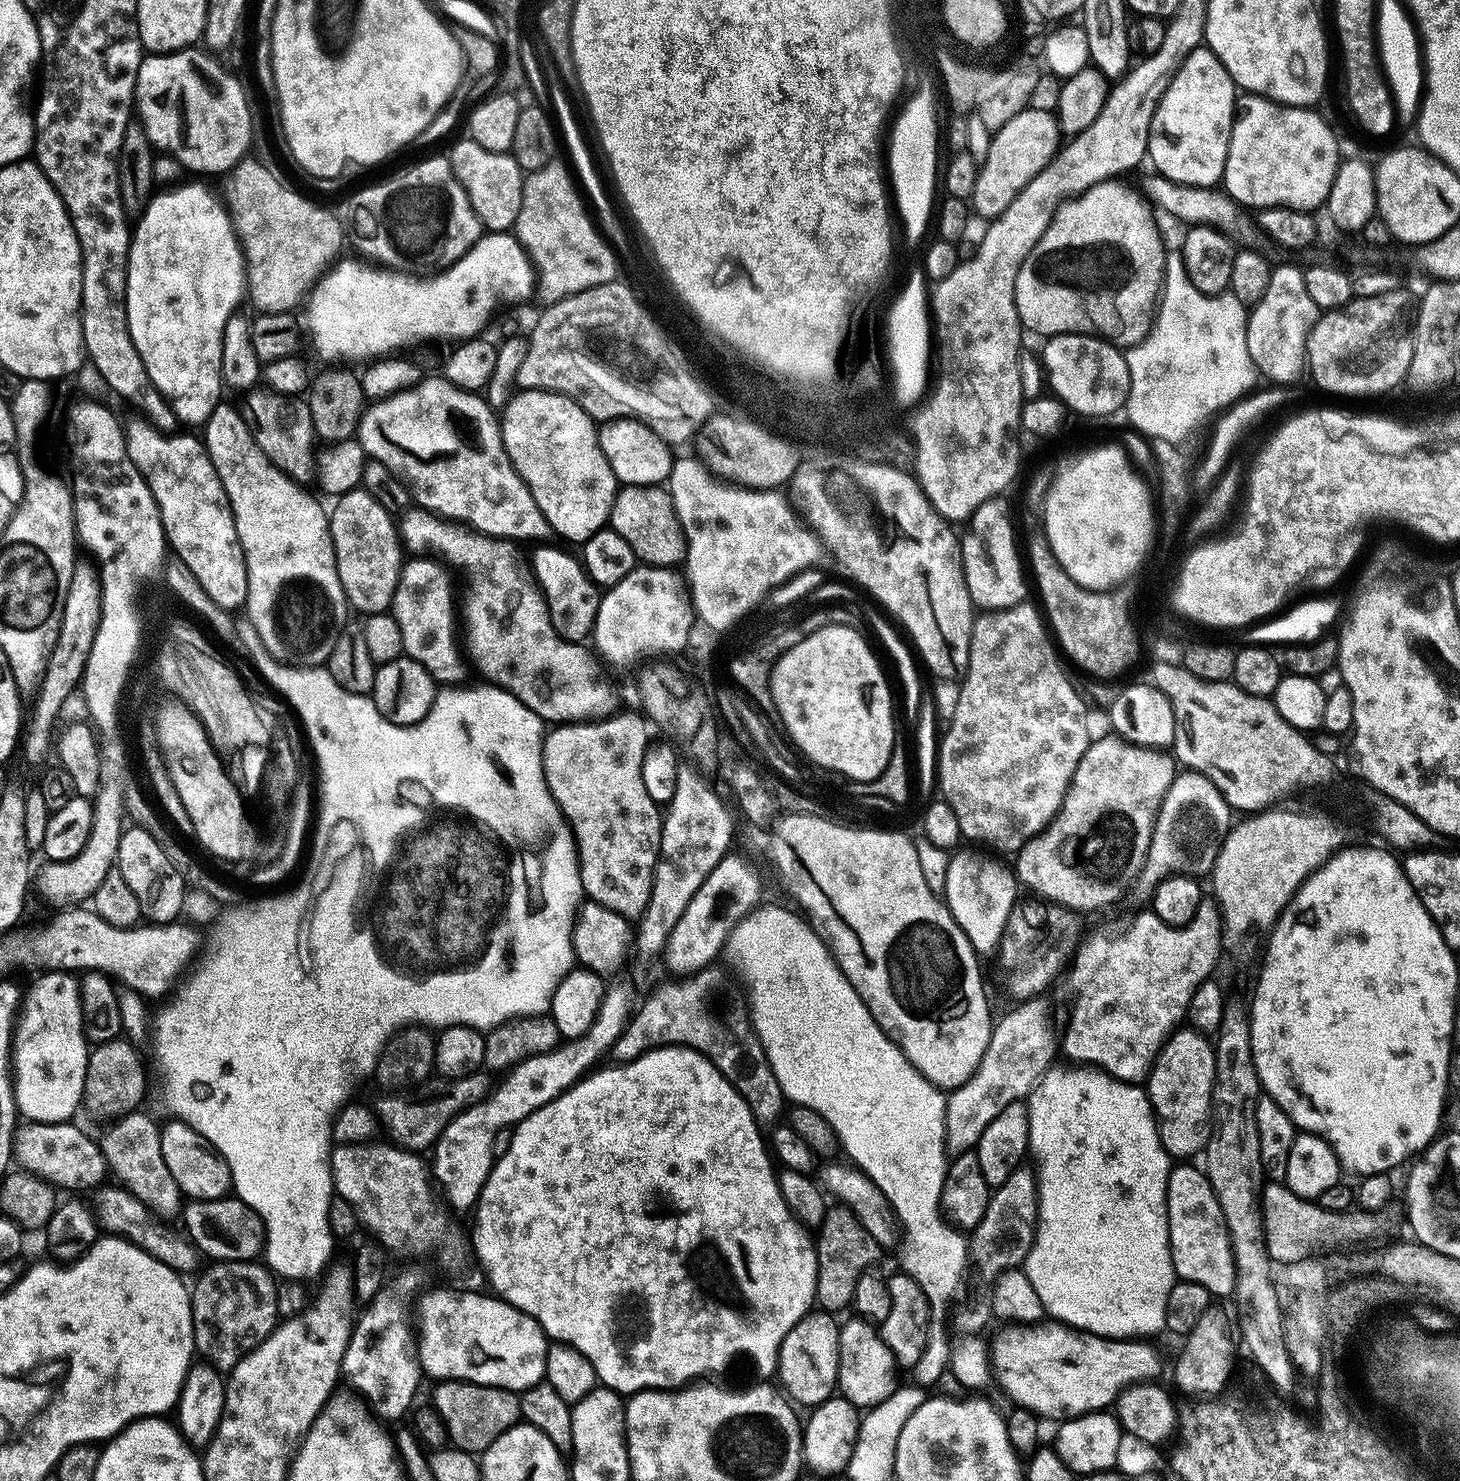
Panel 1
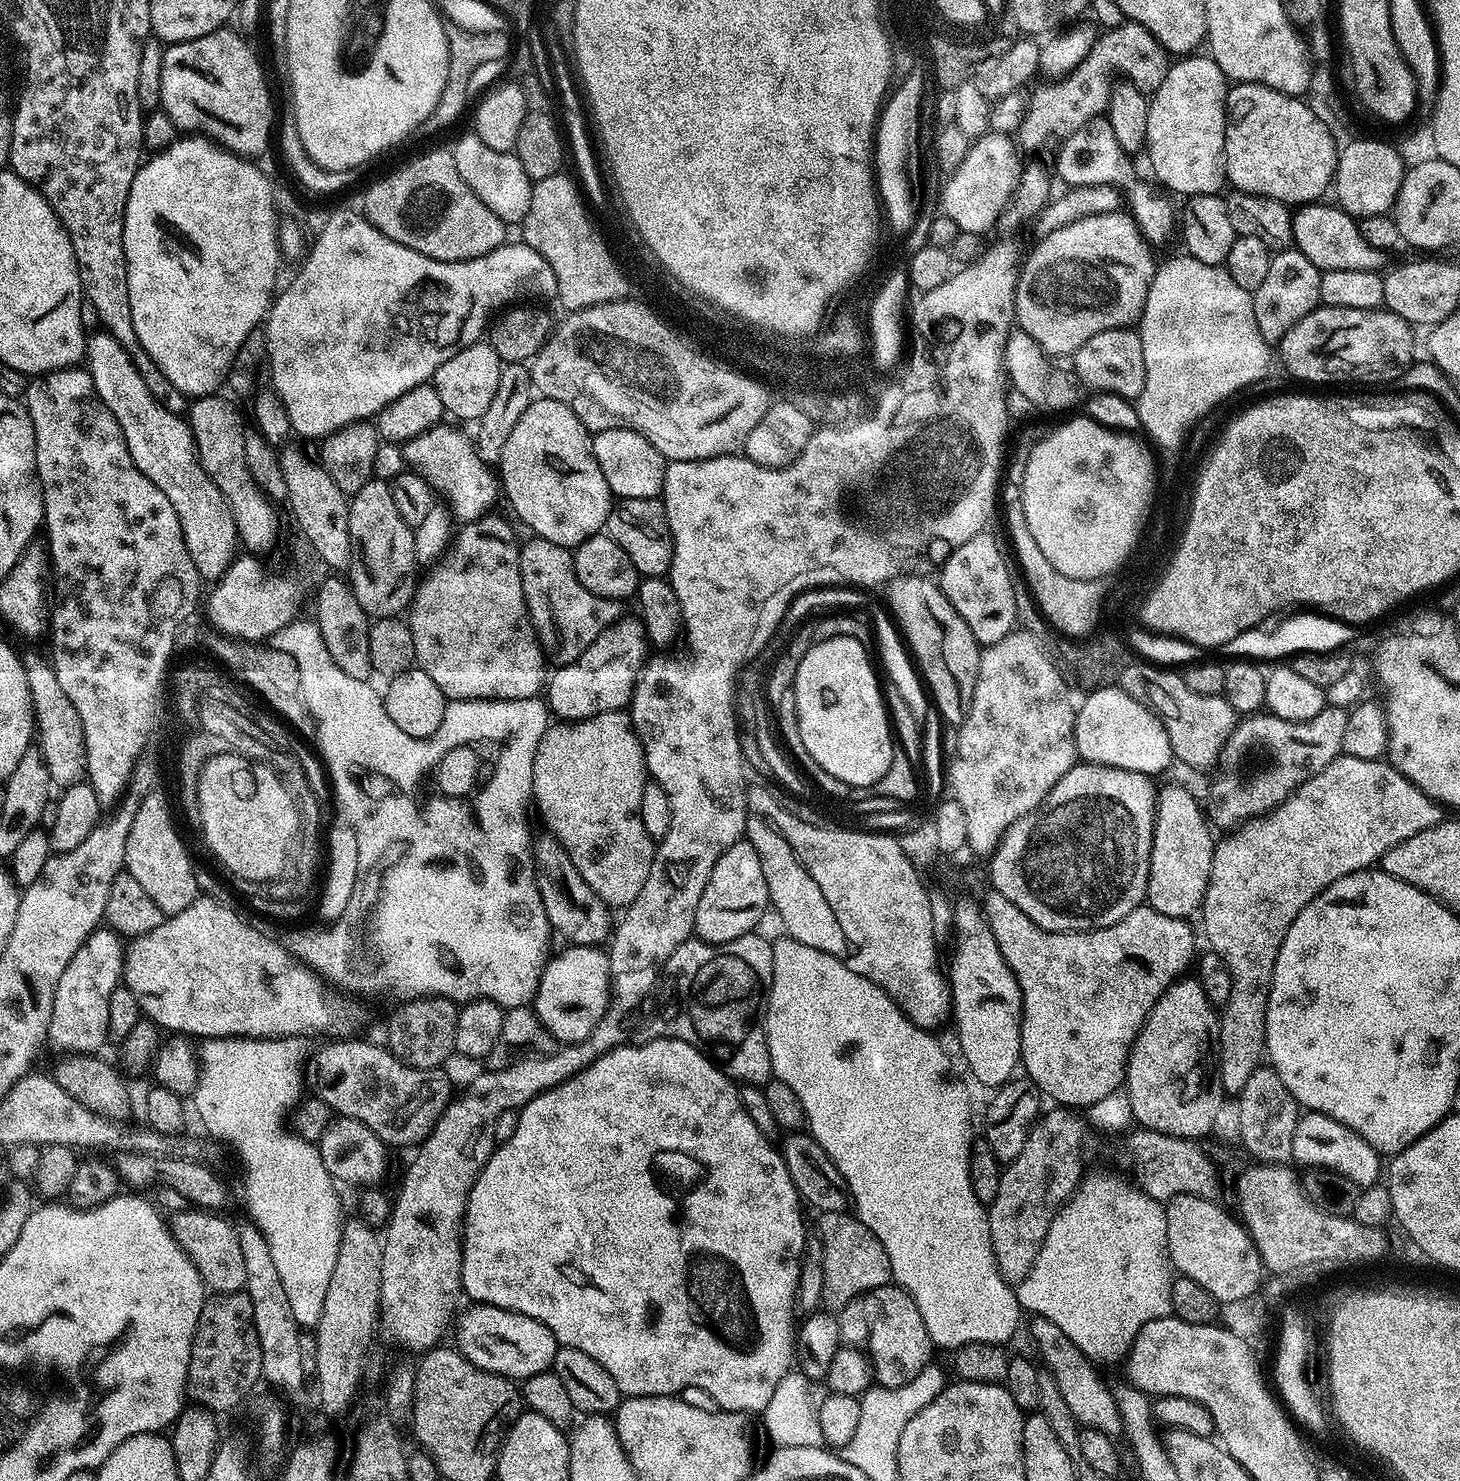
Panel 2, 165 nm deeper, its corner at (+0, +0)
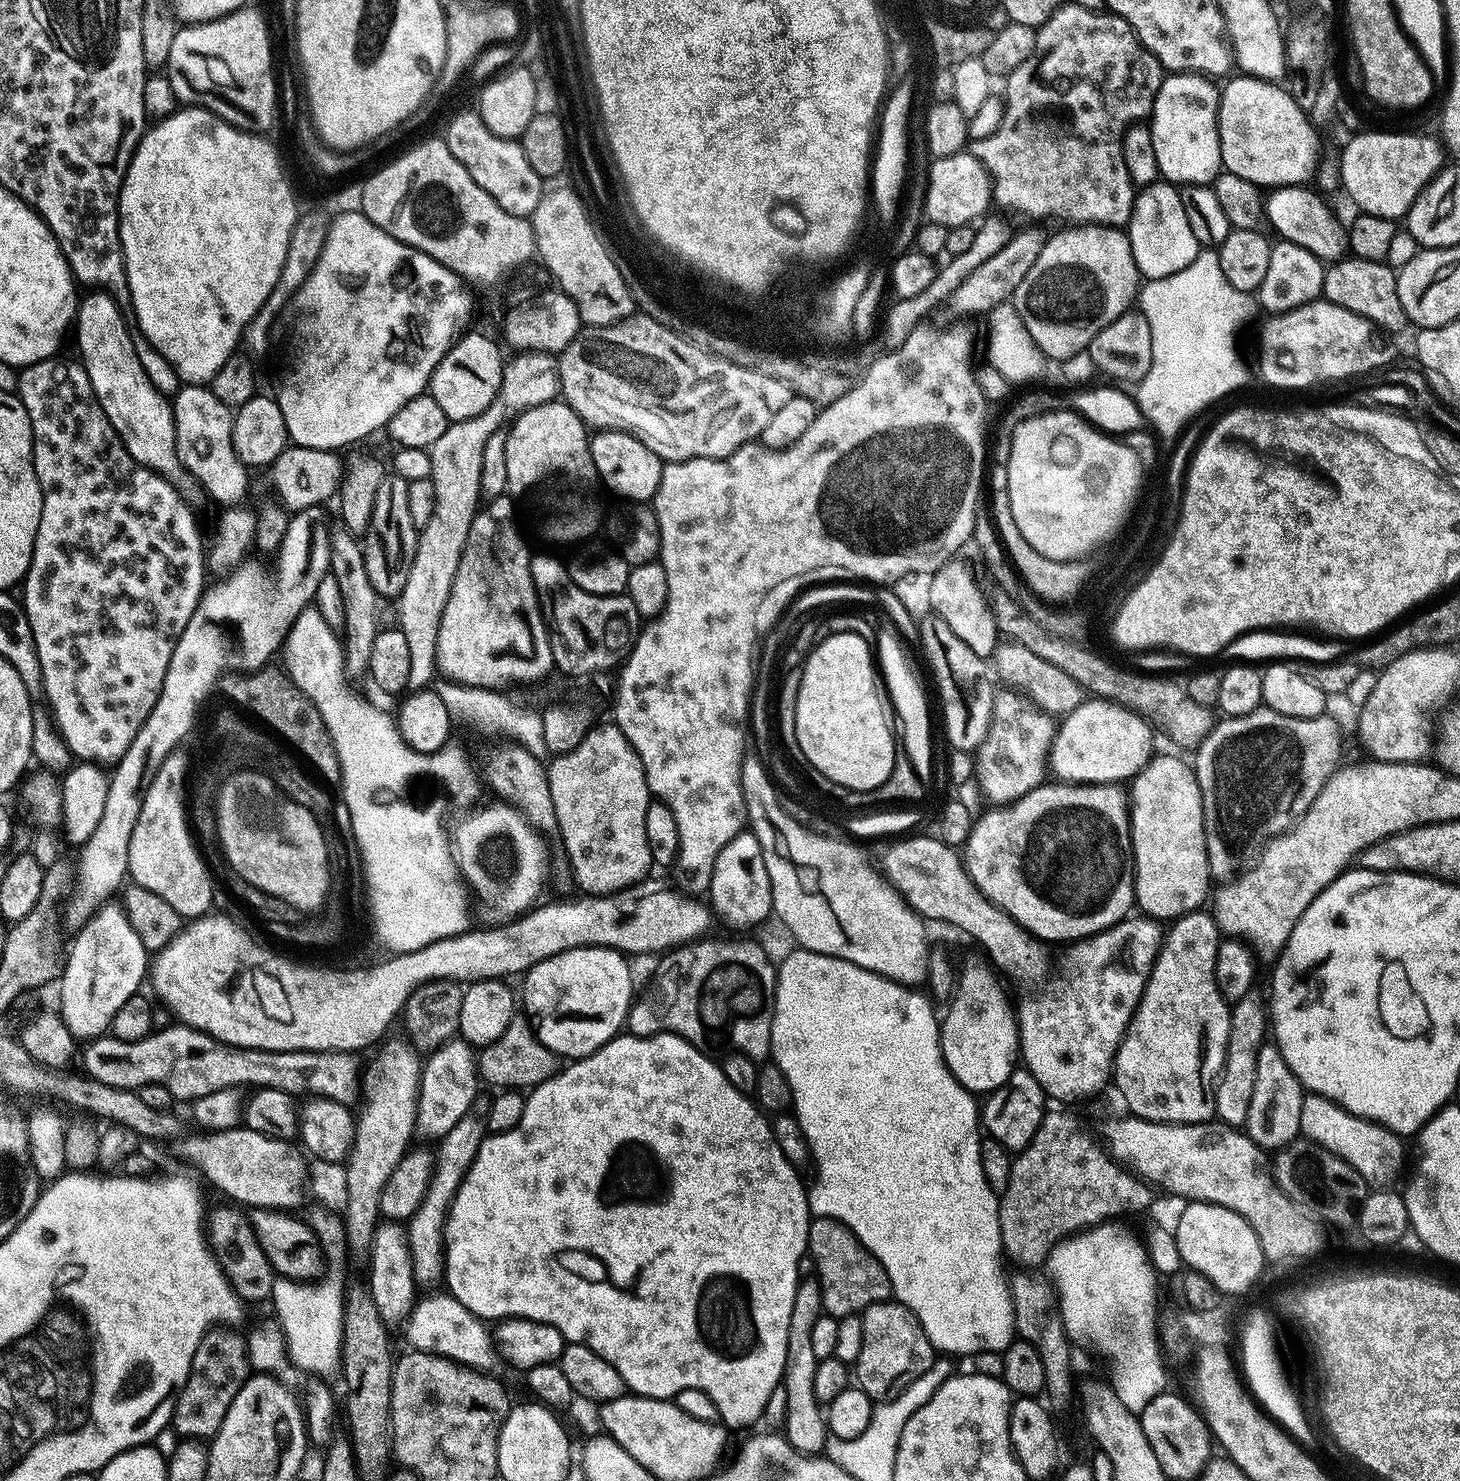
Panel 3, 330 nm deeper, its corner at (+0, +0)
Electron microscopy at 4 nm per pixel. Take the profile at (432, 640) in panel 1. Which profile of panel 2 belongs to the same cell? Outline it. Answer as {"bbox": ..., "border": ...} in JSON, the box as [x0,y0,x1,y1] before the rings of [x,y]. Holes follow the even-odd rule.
{"bbox":[406,514,546,700],"border":[[[485,514],[480,519],[474,520],[463,525],[464,528],[455,533],[450,547],[444,555],[439,557],[431,565],[428,573],[423,573],[422,579],[417,583],[416,593],[412,595],[412,603],[406,612],[406,623],[410,634],[414,638],[414,654],[416,655],[416,664],[430,678],[434,678],[438,690],[448,700],[534,700],[545,691],[546,672],[544,676],[544,664],[546,657],[543,648],[540,647],[536,630],[532,626],[532,621],[528,618],[528,607],[522,594],[522,576],[520,574],[520,550],[521,541],[516,541],[516,532],[503,520],[495,514]]]}

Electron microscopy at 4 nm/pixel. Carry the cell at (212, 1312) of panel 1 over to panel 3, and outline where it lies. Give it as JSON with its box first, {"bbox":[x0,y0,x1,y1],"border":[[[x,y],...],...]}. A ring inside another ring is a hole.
{"bbox":[171,1333,250,1440],"border":[[[208,1333],[199,1343],[186,1386],[172,1412],[171,1427],[183,1439],[208,1440],[215,1436],[234,1396],[250,1375],[245,1339],[236,1334],[218,1333]]]}

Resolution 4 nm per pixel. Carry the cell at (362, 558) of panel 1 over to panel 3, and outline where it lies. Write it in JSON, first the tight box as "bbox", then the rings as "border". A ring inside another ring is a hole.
{"bbox":[362,475,418,598],"border":[[[385,475],[378,490],[378,498],[374,500],[371,526],[362,538],[366,574],[370,574],[370,586],[374,586],[374,590],[382,598],[399,597],[406,586],[406,578],[410,578],[410,566],[414,563],[418,530],[410,519],[409,483],[401,476]]]}

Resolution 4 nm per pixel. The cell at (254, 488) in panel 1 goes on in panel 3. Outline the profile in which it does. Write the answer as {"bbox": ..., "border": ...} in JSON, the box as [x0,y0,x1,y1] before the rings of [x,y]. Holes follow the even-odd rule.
{"bbox":[171,384,249,506],"border":[[[184,384],[171,401],[176,423],[176,449],[180,465],[220,506],[236,506],[248,492],[249,469],[236,457],[232,441],[233,409],[214,398],[211,387]]]}

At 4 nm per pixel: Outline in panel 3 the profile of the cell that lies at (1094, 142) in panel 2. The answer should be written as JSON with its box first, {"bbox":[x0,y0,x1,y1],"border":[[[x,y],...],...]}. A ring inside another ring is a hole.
{"bbox":[1126,180,1202,280],"border":[[[1165,180],[1156,181],[1141,189],[1132,208],[1132,216],[1126,225],[1131,253],[1141,277],[1146,280],[1170,277],[1194,262],[1202,250],[1197,242],[1186,208],[1182,204],[1181,191]]]}

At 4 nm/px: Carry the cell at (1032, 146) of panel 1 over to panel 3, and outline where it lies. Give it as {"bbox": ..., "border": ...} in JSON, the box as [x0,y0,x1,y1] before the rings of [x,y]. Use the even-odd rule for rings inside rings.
{"bbox":[922,150,993,229],"border":[[[965,150],[954,154],[953,156],[937,156],[931,161],[932,169],[928,172],[928,189],[922,192],[923,197],[923,215],[931,223],[941,224],[948,229],[963,224],[972,224],[979,221],[985,215],[984,212],[993,203],[992,182],[988,178],[988,171],[984,164],[972,156],[971,151]]]}

